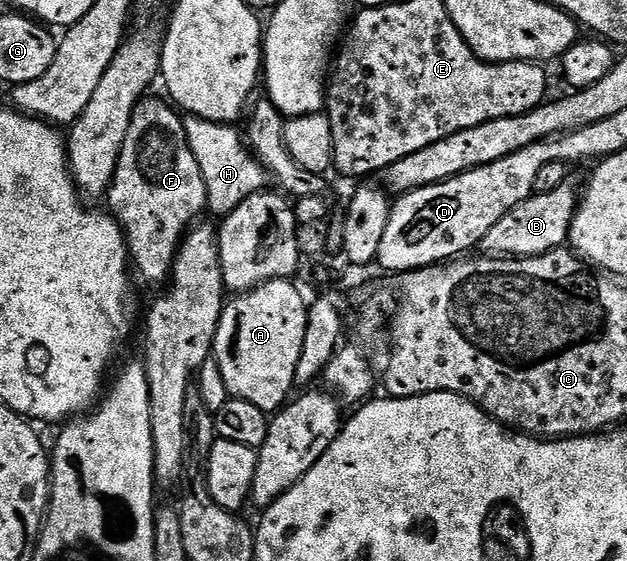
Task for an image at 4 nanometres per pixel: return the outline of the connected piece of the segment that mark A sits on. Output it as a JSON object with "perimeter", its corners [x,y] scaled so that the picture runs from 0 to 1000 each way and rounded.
{"perimeter":[[[464,497],[432,499],[411,510],[404,520],[378,526],[372,542],[370,537],[359,540],[344,590],[341,640],[354,660],[354,670],[360,674],[365,701],[378,713],[405,717],[405,724],[429,738],[445,734],[461,718],[467,704],[466,692],[472,684],[475,642],[482,638],[482,617],[488,610],[493,544],[488,535],[485,542],[483,524],[466,504]]]}

